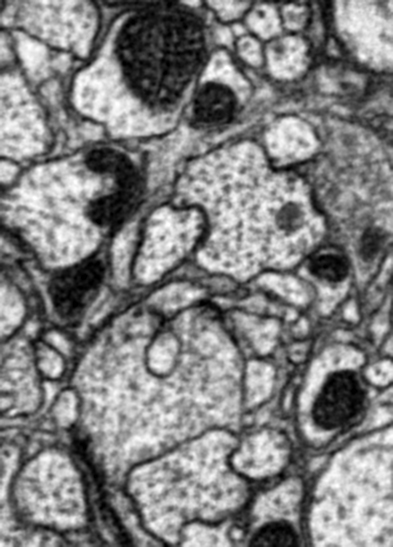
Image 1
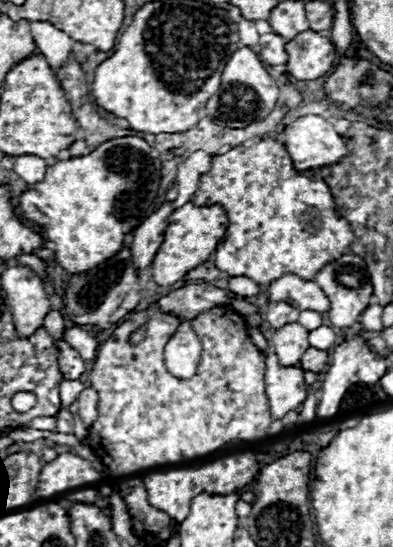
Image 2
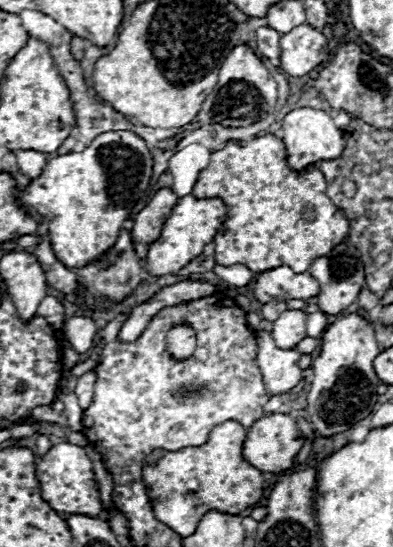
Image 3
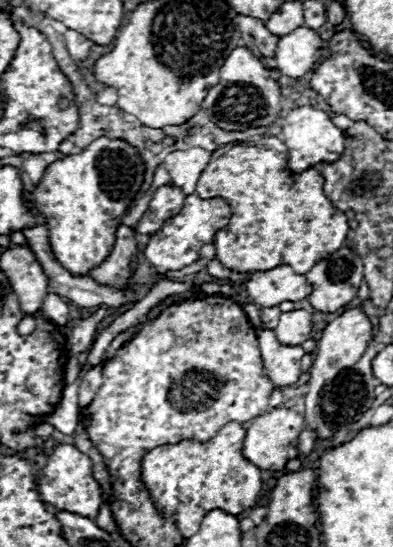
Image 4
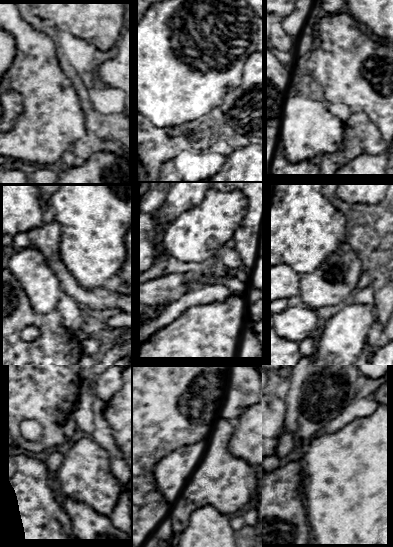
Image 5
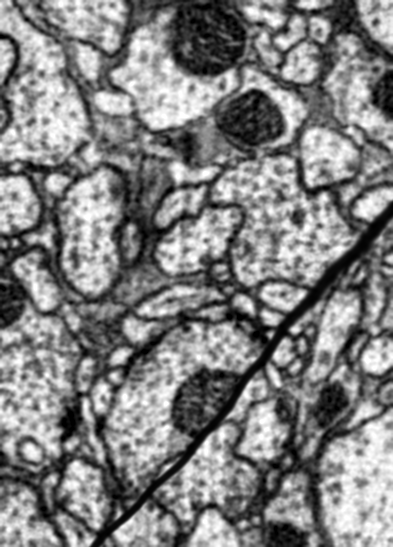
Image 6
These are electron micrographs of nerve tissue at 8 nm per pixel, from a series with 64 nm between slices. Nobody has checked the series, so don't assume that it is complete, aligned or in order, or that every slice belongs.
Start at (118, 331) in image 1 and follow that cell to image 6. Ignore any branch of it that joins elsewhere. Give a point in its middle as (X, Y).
(202, 382)

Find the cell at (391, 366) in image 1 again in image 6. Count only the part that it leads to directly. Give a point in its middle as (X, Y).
(380, 356)

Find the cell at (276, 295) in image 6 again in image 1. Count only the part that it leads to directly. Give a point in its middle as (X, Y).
(289, 290)

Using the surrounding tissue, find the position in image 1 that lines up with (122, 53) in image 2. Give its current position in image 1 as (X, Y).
(99, 61)

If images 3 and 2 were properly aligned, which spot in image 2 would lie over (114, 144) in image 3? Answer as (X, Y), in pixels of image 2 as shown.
(116, 150)

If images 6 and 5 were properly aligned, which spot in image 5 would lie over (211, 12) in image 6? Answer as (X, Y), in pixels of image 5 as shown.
(220, 5)

